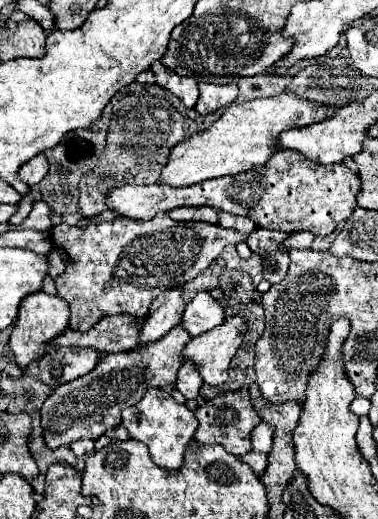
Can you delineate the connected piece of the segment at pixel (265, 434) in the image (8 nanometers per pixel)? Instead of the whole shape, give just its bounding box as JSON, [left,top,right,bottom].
[252,423,274,454]

